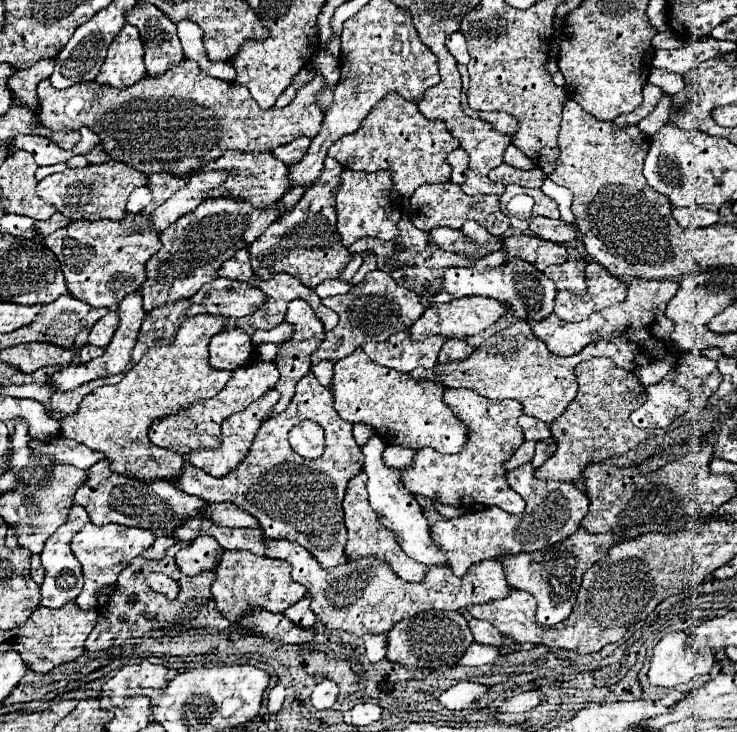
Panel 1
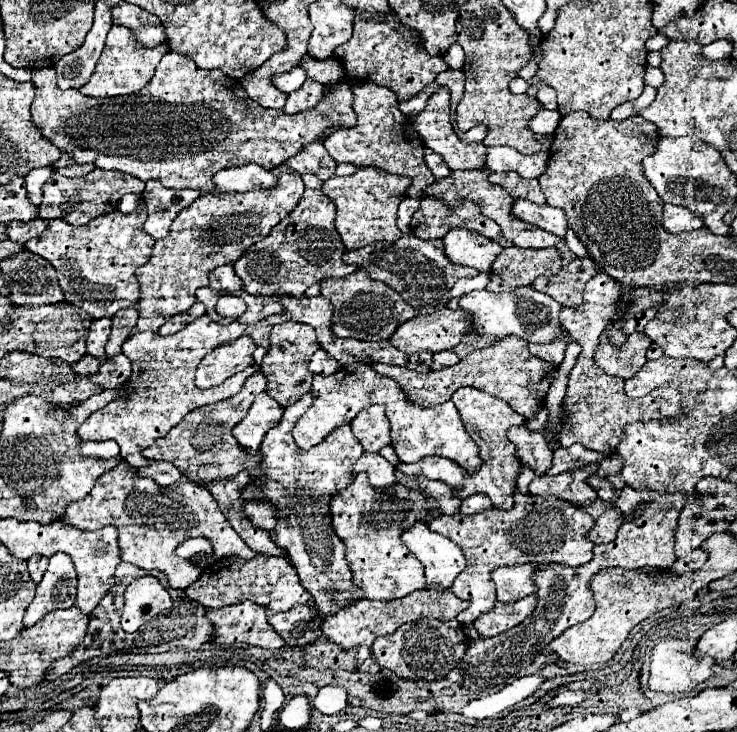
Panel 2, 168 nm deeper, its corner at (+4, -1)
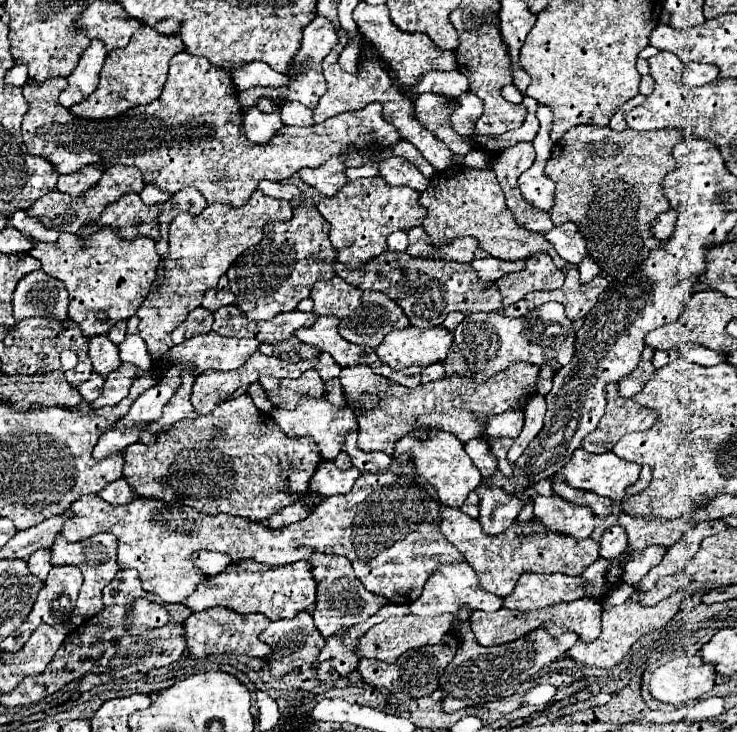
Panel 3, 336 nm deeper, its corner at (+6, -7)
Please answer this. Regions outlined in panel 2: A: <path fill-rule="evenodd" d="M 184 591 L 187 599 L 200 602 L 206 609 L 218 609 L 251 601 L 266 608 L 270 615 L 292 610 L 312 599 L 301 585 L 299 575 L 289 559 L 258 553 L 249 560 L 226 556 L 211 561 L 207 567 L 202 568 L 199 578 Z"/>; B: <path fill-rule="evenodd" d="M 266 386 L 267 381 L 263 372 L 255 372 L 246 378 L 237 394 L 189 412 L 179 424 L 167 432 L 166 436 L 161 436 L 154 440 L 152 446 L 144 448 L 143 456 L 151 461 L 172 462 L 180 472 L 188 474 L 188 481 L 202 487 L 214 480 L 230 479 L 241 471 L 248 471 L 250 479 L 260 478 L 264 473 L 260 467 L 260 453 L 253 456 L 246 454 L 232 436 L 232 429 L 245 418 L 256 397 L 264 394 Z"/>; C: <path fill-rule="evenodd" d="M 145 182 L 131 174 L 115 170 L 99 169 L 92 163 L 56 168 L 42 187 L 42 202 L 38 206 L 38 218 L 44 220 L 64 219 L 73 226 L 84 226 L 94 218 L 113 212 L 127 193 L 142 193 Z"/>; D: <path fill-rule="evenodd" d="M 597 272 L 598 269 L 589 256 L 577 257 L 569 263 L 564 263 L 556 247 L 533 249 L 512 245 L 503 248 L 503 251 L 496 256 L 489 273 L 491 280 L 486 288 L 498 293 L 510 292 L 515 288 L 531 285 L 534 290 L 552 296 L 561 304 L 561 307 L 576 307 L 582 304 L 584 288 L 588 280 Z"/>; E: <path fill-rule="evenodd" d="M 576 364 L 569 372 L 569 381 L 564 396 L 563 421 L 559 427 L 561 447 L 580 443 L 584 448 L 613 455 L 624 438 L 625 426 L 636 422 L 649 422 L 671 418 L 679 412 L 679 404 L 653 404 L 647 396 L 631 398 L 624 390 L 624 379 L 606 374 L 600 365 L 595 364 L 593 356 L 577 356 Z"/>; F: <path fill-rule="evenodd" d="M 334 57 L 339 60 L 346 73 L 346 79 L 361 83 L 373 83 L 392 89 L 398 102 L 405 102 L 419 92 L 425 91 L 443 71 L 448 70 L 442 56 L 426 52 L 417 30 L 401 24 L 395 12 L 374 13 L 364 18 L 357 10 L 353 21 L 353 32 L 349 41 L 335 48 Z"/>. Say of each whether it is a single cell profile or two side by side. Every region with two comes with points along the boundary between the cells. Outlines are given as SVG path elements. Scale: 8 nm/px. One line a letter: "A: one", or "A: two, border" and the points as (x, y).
A: one
B: one
C: two, border (96, 167), (86, 174), (74, 178), (55, 171)
D: two, border (563, 262), (556, 273), (541, 275), (531, 284)
E: one
F: one

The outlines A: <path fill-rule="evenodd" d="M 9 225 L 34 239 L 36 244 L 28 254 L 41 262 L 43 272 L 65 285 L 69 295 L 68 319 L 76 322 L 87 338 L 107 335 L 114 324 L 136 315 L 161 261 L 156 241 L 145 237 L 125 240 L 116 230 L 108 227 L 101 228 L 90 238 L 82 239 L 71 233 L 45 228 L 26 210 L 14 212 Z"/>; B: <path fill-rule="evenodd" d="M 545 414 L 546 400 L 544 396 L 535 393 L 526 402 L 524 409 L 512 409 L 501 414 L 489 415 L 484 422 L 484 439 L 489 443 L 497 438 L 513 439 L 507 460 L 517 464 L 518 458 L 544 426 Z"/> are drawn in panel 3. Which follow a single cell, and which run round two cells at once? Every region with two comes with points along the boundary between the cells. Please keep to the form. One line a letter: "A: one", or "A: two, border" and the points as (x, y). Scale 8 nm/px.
A: two, border (60, 233), (52, 243), (43, 241), (36, 243)
B: two, border (524, 409), (524, 422), (514, 439)

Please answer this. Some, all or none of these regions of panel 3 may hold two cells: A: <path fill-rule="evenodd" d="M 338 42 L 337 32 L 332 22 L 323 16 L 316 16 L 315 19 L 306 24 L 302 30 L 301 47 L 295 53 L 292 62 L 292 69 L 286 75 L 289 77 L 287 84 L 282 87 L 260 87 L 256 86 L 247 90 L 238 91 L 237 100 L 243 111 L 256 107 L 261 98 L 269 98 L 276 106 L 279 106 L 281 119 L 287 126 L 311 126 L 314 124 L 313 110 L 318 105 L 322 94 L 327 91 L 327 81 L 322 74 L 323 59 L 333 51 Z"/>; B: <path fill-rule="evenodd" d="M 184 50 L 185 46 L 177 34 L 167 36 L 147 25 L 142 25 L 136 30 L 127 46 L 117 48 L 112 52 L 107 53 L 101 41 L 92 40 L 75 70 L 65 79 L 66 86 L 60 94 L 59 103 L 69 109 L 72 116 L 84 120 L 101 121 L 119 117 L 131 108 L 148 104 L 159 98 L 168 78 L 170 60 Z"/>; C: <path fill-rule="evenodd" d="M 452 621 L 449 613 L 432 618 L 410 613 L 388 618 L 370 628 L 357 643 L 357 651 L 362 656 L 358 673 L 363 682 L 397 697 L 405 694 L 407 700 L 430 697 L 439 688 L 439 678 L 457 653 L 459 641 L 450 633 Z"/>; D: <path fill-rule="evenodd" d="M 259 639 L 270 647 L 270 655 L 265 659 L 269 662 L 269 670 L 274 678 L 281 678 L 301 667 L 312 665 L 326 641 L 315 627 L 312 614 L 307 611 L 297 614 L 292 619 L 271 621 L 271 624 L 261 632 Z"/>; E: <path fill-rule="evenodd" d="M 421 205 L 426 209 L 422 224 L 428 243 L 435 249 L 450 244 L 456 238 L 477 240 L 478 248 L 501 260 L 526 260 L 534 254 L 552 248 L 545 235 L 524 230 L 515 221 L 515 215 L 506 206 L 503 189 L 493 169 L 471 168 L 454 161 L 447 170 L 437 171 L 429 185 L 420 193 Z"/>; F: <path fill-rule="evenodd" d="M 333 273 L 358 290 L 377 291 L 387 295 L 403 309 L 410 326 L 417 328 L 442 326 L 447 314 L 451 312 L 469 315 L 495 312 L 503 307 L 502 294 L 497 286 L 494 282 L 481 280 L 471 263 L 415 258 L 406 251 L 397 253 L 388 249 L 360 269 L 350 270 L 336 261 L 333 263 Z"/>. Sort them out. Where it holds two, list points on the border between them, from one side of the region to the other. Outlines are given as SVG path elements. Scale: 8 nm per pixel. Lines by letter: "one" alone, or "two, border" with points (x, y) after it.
A: two, border (279, 110), (287, 101), (293, 100), (306, 105), (312, 110)
B: two, border (107, 53), (99, 72), (97, 87), (85, 99), (75, 103), (69, 109)
C: two, border (449, 633), (436, 643), (408, 650), (394, 662), (362, 657)
D: one
E: one
F: one

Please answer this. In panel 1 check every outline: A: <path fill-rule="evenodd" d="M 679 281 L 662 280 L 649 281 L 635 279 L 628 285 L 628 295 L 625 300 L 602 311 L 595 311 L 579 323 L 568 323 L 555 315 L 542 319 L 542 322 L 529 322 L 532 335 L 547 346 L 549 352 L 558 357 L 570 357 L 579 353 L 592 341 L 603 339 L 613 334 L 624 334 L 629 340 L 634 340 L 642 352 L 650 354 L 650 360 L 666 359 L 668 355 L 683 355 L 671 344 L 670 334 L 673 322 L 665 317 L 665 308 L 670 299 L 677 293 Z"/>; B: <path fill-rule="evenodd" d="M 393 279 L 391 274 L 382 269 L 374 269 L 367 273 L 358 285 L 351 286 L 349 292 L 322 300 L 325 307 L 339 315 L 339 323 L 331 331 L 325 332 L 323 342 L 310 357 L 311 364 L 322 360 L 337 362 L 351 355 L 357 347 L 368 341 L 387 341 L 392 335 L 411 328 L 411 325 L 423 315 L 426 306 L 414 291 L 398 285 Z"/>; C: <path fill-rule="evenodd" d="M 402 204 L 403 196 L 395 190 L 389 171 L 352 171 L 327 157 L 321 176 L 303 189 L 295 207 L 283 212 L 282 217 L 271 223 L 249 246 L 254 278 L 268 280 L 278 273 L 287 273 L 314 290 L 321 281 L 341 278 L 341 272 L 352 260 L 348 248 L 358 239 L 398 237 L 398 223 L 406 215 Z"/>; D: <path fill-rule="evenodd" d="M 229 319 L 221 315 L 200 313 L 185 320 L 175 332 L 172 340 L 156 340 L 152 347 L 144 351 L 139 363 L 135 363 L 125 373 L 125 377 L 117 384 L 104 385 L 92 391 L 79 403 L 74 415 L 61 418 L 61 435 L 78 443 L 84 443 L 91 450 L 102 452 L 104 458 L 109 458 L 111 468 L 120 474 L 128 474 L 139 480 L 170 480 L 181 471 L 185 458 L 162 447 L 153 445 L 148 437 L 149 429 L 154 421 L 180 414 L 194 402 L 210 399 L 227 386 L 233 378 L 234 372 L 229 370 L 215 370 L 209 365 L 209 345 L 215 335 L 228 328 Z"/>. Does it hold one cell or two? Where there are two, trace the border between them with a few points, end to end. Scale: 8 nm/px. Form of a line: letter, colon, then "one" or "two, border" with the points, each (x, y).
A: one
B: one
C: two, border (343, 167), (335, 193), (335, 211), (336, 229), (342, 244), (347, 248)
D: one

